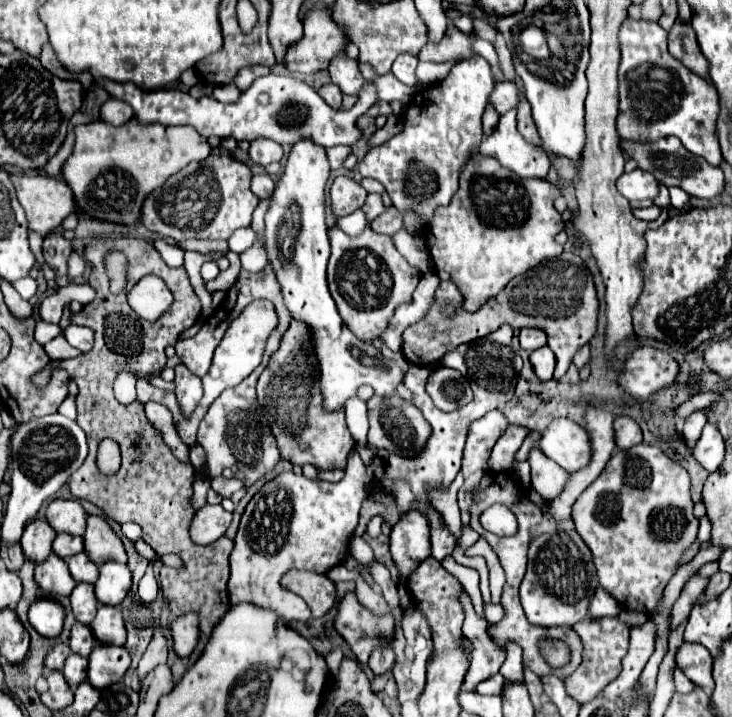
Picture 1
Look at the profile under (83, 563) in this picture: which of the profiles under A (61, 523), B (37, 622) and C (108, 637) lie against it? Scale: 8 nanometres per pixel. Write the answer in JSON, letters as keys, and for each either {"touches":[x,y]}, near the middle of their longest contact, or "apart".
{"A":"apart","B":"apart","C":"apart"}

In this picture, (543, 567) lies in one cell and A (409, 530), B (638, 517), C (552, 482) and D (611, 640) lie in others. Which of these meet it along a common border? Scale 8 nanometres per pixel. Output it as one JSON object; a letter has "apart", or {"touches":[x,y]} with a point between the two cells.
{"A":"apart","B":{"touches":[590,552]},"C":"apart","D":{"touches":[579,621]}}

